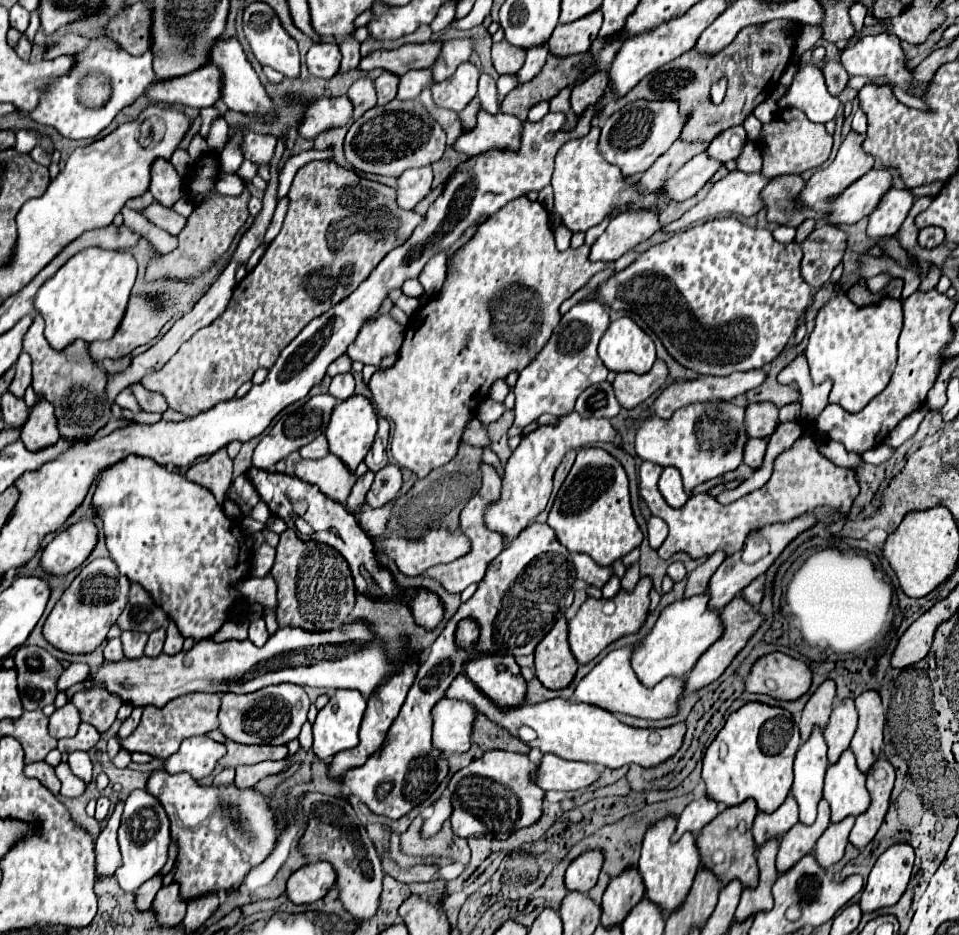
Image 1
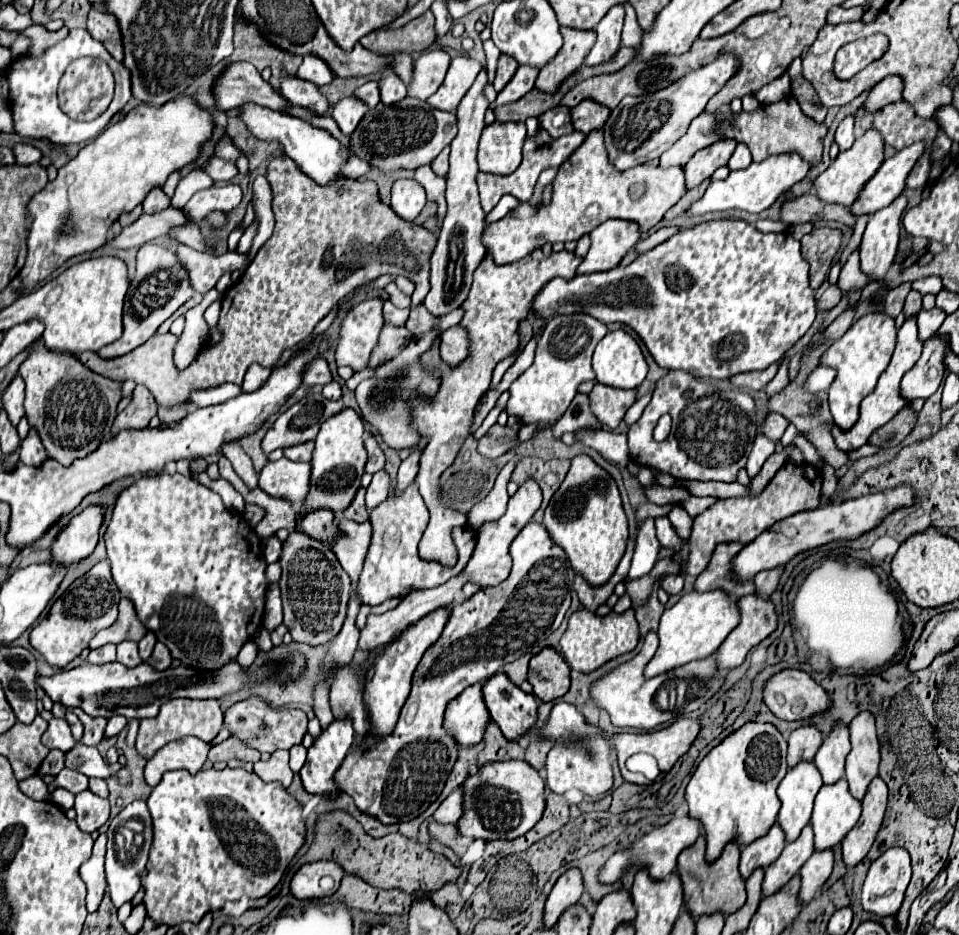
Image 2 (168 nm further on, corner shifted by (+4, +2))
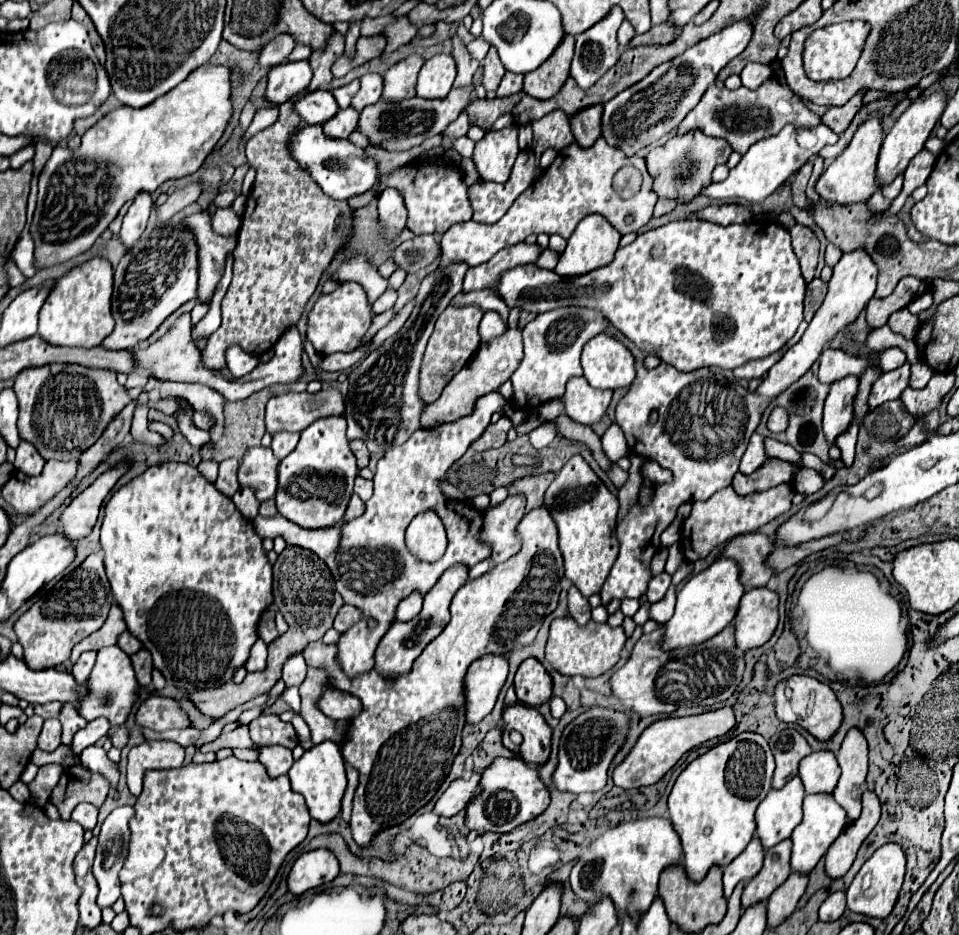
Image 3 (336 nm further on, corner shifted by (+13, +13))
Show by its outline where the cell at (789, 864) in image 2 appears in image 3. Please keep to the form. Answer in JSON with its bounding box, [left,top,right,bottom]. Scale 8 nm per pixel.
[742,839,790,909]

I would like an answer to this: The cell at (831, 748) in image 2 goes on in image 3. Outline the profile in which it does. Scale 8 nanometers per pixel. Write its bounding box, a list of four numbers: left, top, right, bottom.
[798,751,840,795]

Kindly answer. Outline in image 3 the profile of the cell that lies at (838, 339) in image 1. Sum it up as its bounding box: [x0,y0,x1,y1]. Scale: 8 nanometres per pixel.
[824,377,858,445]

